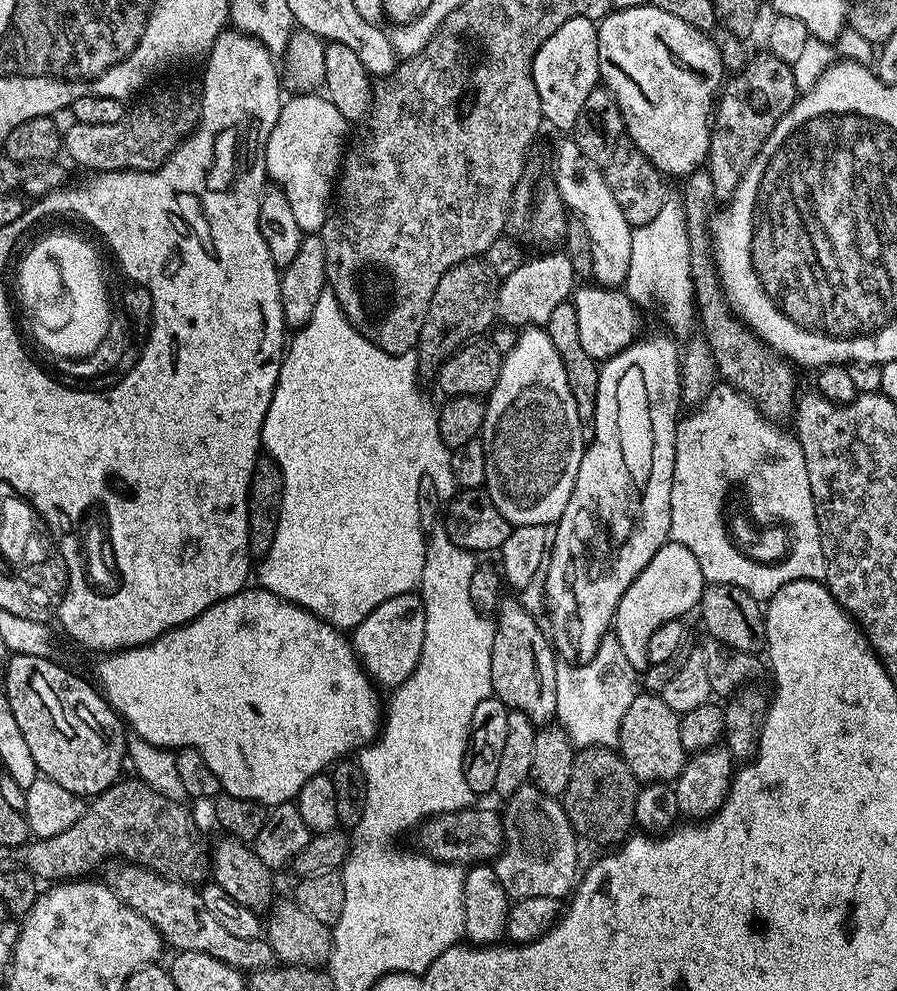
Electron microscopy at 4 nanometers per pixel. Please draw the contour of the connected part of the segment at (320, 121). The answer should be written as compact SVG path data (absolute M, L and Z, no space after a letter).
M296 94L293 100L285 99L281 103L278 122L266 142L267 179L286 194L294 219L305 234L319 233L328 221L334 200L334 181L342 171L346 151L344 135L350 128L349 121L338 114L338 106L334 106L327 95L312 95Z

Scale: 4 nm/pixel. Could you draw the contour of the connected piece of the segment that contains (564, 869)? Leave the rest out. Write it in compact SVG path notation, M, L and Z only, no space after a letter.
M529 782L513 796L507 797L505 804L508 805L502 808L504 849L494 861L498 882L502 882L506 894L513 901L539 896L563 901L578 883L578 835L564 813L563 803L555 796L547 796Z

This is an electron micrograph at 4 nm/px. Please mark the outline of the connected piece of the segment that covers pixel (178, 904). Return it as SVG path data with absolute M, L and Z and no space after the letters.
M120 860L109 861L103 867L103 872L103 883L107 884L120 900L150 921L160 932L161 939L175 951L210 954L211 957L243 972L259 971L275 961L267 939L237 938L228 933L219 921L215 921L214 914L207 909L199 891L194 890L193 885Z

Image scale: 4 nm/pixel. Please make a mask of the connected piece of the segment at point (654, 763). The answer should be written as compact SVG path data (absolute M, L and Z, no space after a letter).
M641 691L622 718L618 753L639 782L674 782L682 774L686 753L680 733L681 713L666 706L663 695Z

